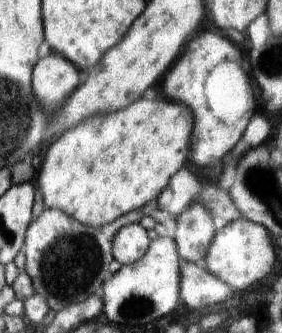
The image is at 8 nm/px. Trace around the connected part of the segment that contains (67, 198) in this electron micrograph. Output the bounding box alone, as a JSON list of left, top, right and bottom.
[37,100,191,228]

